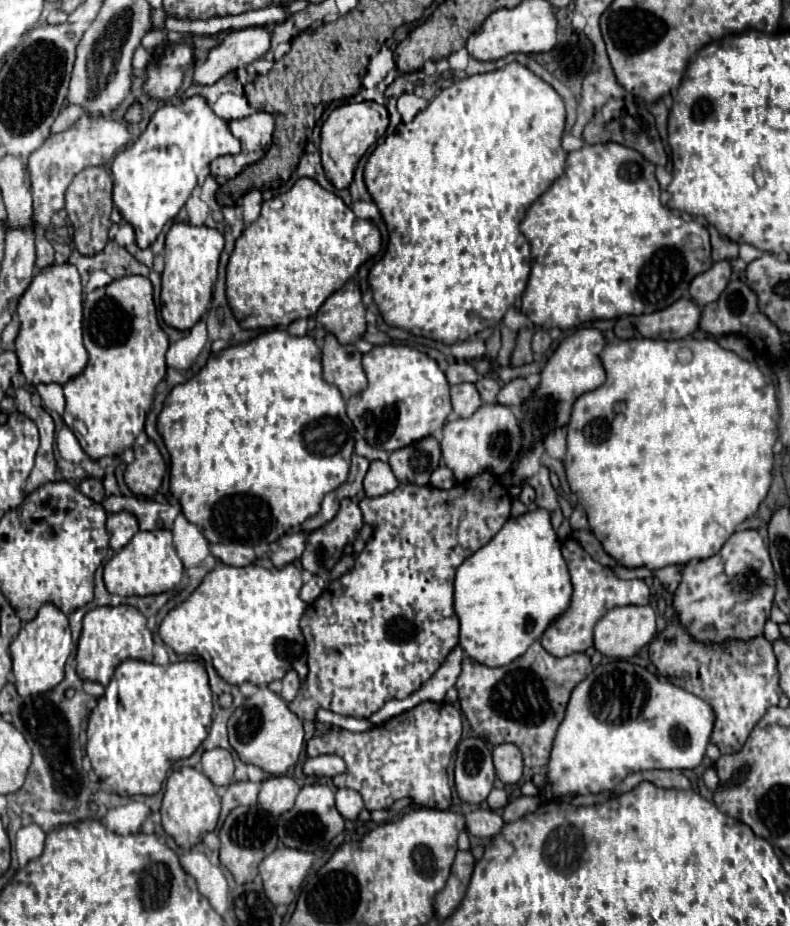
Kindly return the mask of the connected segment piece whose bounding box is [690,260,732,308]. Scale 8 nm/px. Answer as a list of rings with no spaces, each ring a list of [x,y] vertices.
[[[720,260],[712,264],[710,270],[696,276],[690,284],[690,298],[696,302],[696,306],[704,308],[706,304],[718,300],[720,292],[726,288],[730,280],[730,274],[732,274],[730,264],[726,260]]]

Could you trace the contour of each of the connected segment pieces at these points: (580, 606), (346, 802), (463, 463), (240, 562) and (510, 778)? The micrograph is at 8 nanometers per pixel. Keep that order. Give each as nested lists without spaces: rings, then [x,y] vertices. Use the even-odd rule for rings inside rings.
[[[568,538],[562,542],[562,556],[568,564],[570,580],[572,580],[572,600],[568,608],[548,626],[548,630],[542,634],[542,646],[558,656],[570,656],[576,652],[586,652],[592,646],[592,628],[594,624],[612,608],[626,606],[626,604],[648,604],[650,602],[650,590],[644,584],[644,580],[620,580],[614,576],[614,572],[596,560],[590,558],[590,554],[574,540]]]
[[[344,788],[344,790],[336,792],[336,808],[344,816],[344,820],[354,822],[358,818],[358,814],[364,810],[364,802],[356,790]]]
[[[482,404],[470,418],[446,422],[442,428],[440,446],[444,464],[454,472],[458,482],[468,480],[482,470],[492,470],[500,476],[508,472],[514,456],[520,452],[520,426],[508,406]]]
[[[214,544],[212,554],[230,566],[248,566],[256,560],[254,548],[244,544]]]
[[[500,744],[492,750],[492,758],[494,758],[494,768],[496,768],[496,776],[504,782],[504,784],[516,784],[522,778],[522,754],[516,748],[516,744]]]

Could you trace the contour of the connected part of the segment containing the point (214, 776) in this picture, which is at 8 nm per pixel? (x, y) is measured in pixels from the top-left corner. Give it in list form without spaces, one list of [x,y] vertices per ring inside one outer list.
[[[224,748],[206,750],[202,754],[202,772],[210,778],[214,786],[228,786],[234,774],[234,760],[232,754]]]

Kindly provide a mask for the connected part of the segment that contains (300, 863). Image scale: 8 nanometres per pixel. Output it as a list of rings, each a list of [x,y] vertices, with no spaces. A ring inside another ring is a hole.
[[[278,846],[270,856],[266,856],[260,862],[260,876],[268,900],[272,900],[276,906],[288,906],[296,898],[314,858],[316,854],[290,850],[284,846]]]

